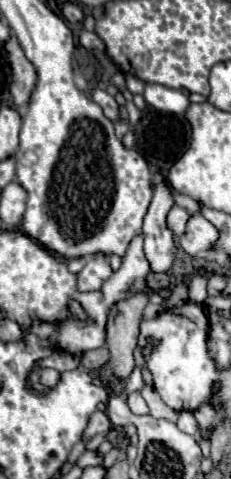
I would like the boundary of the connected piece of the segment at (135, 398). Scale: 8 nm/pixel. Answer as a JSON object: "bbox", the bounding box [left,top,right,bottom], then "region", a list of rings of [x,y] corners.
{"bbox":[128,392,150,414],"region":[[[132,392],[132,394],[128,396],[128,406],[130,406],[130,410],[132,410],[134,414],[148,414],[148,412],[150,412],[150,408],[148,408],[146,400],[140,396],[140,392]]]}

